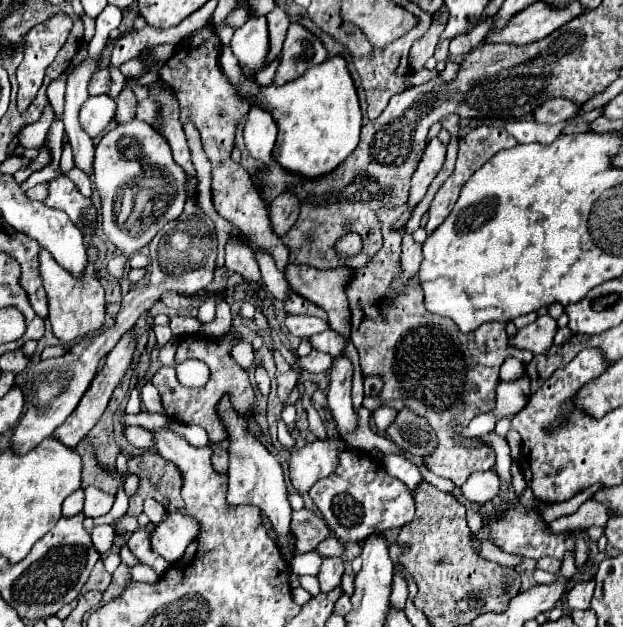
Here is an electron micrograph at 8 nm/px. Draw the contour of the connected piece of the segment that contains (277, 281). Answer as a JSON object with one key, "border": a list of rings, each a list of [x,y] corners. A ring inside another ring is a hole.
{"border":[[[261,250],[261,254],[255,254],[257,256],[257,262],[259,262],[259,268],[261,268],[261,274],[263,274],[263,284],[265,288],[281,302],[285,302],[287,298],[287,292],[289,292],[289,286],[287,286],[287,280],[283,276],[283,272],[275,266],[273,258]]]}

